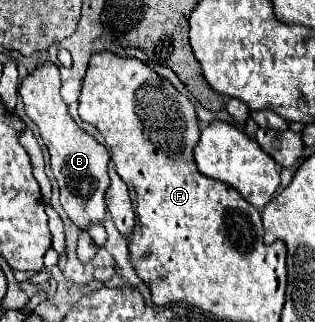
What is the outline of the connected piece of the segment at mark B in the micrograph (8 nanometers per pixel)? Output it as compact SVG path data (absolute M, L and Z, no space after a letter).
M41 60L39 66L21 82L19 96L23 98L27 116L39 126L41 138L51 154L51 170L61 188L63 210L79 228L87 228L89 222L101 222L107 214L103 194L109 186L109 152L91 134L83 132L71 118L67 104L59 94L59 66L51 60Z

